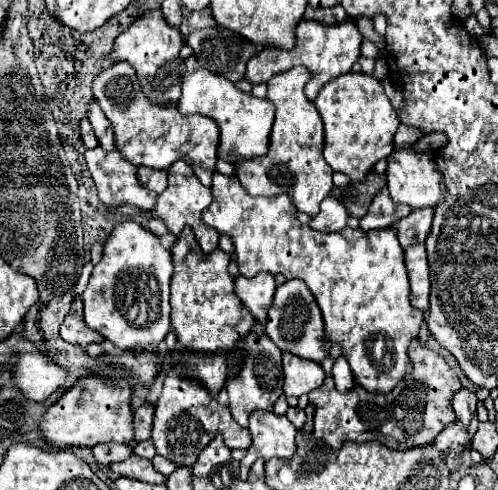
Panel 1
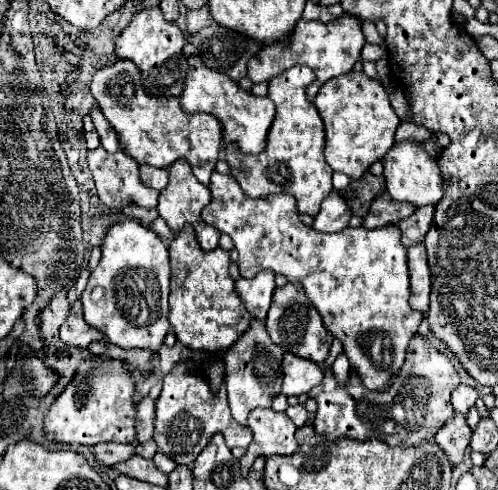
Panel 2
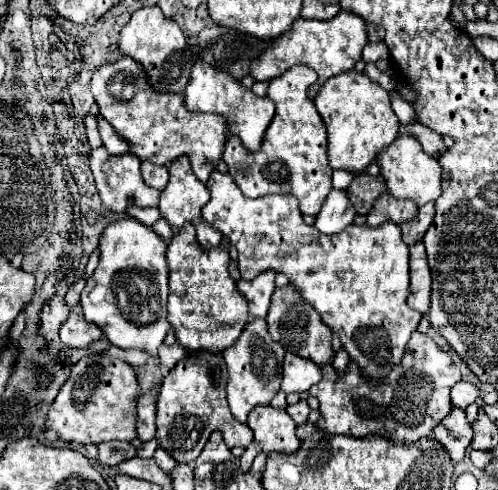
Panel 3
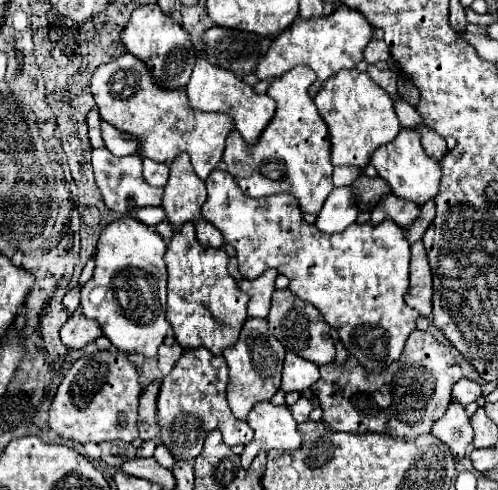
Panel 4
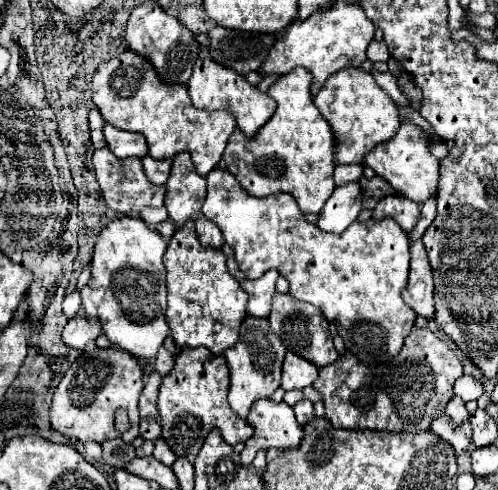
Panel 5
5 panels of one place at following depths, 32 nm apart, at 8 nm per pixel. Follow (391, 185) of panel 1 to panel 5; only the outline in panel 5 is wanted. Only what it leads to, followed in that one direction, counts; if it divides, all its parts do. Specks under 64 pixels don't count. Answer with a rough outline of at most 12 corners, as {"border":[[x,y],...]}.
{"border":[[402,124],[366,166],[418,204],[438,190],[424,130]]}

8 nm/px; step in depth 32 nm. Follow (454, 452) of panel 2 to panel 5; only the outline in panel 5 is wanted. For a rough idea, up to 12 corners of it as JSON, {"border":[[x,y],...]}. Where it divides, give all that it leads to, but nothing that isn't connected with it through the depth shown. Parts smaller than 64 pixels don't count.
{"border":[[454,396],[430,430],[454,448],[468,450],[472,428],[464,402]]}

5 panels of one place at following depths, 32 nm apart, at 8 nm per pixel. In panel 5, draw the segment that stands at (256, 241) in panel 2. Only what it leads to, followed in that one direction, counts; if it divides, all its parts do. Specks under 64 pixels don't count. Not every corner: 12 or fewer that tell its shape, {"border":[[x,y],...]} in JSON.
{"border":[[214,168],[202,214],[246,278],[270,268],[364,364],[398,356],[408,236],[342,234]]}

